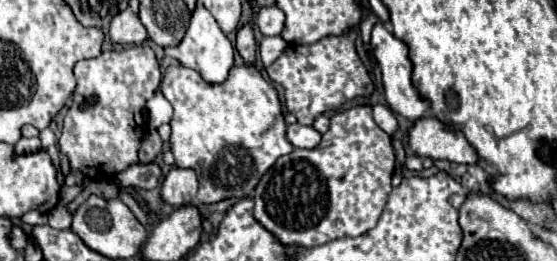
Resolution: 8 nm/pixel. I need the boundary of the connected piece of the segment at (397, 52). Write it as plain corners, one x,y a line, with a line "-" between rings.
376,23
374,29
372,29
372,45
374,45
374,55
376,55
378,63
380,63
384,93
386,93
386,101
388,101
390,109
394,113
406,117
408,121
422,119
430,111
430,101
426,97
418,95
418,91
416,91
416,87
412,83
412,69
414,69
414,65
412,65
412,61
408,57
406,43
402,43
392,33
388,33
382,23

